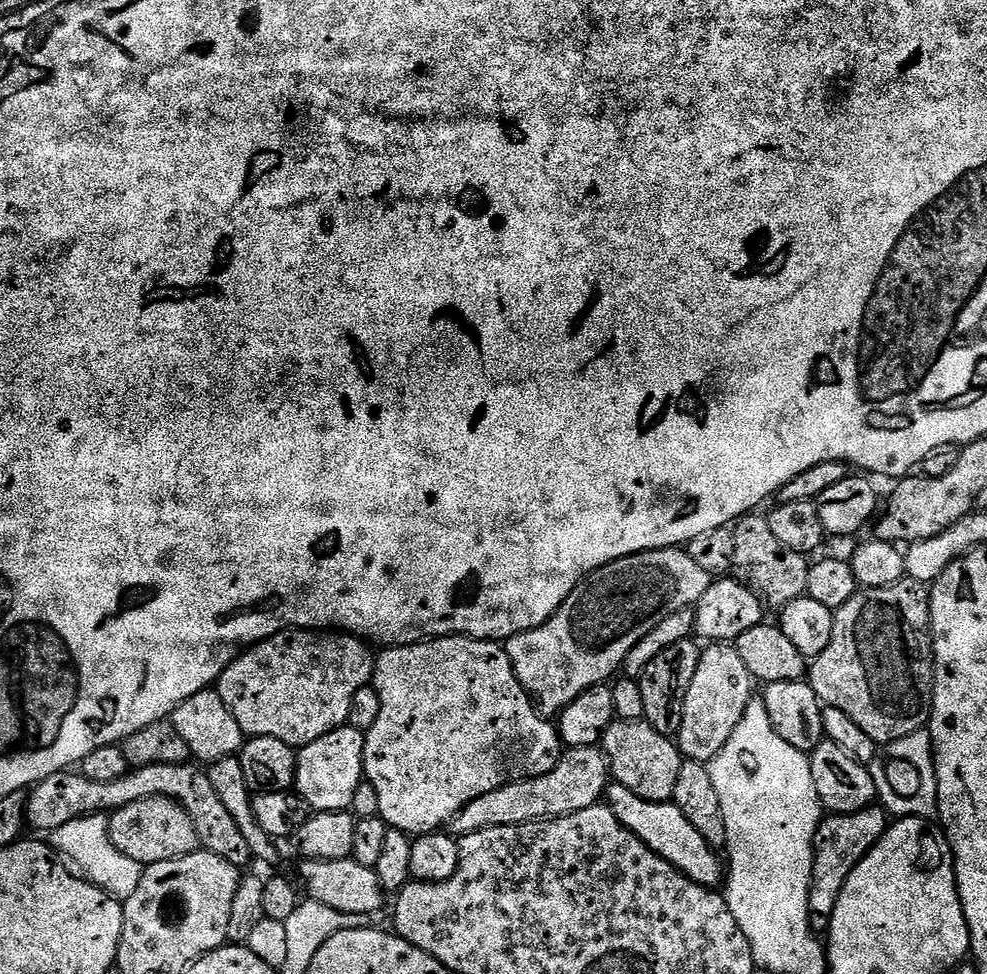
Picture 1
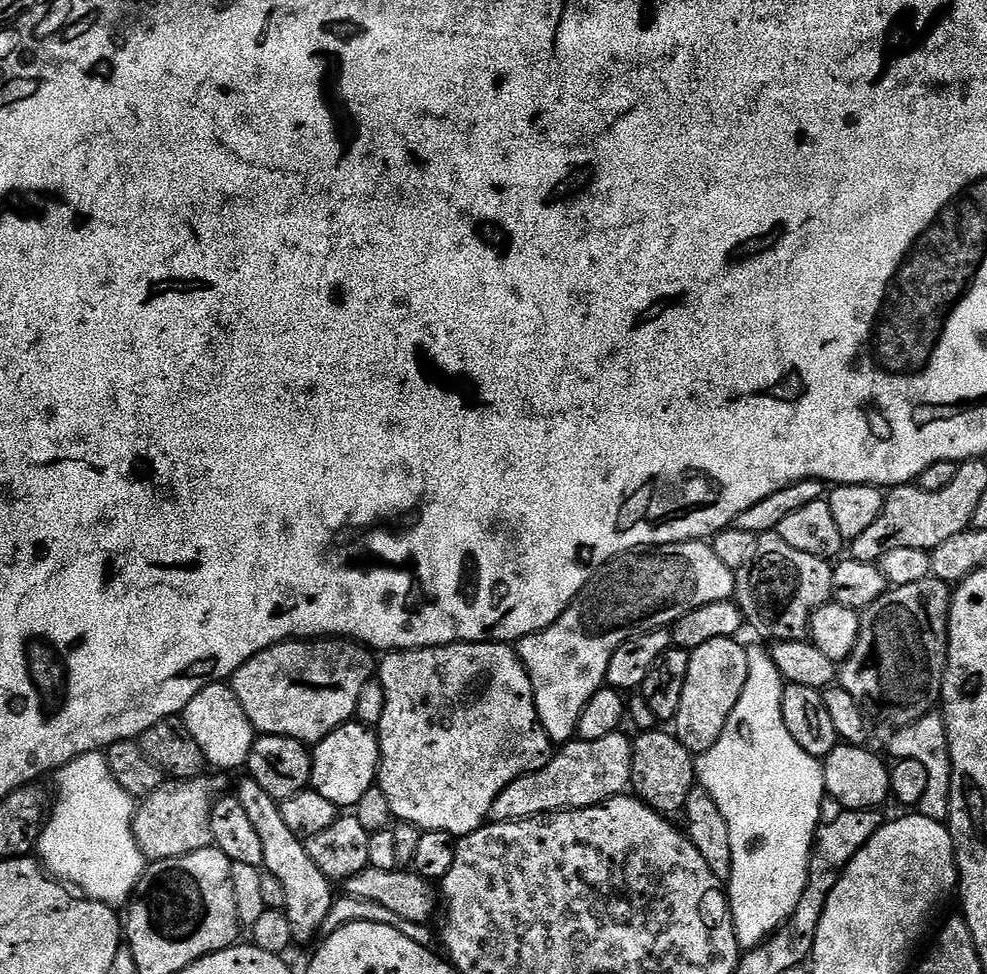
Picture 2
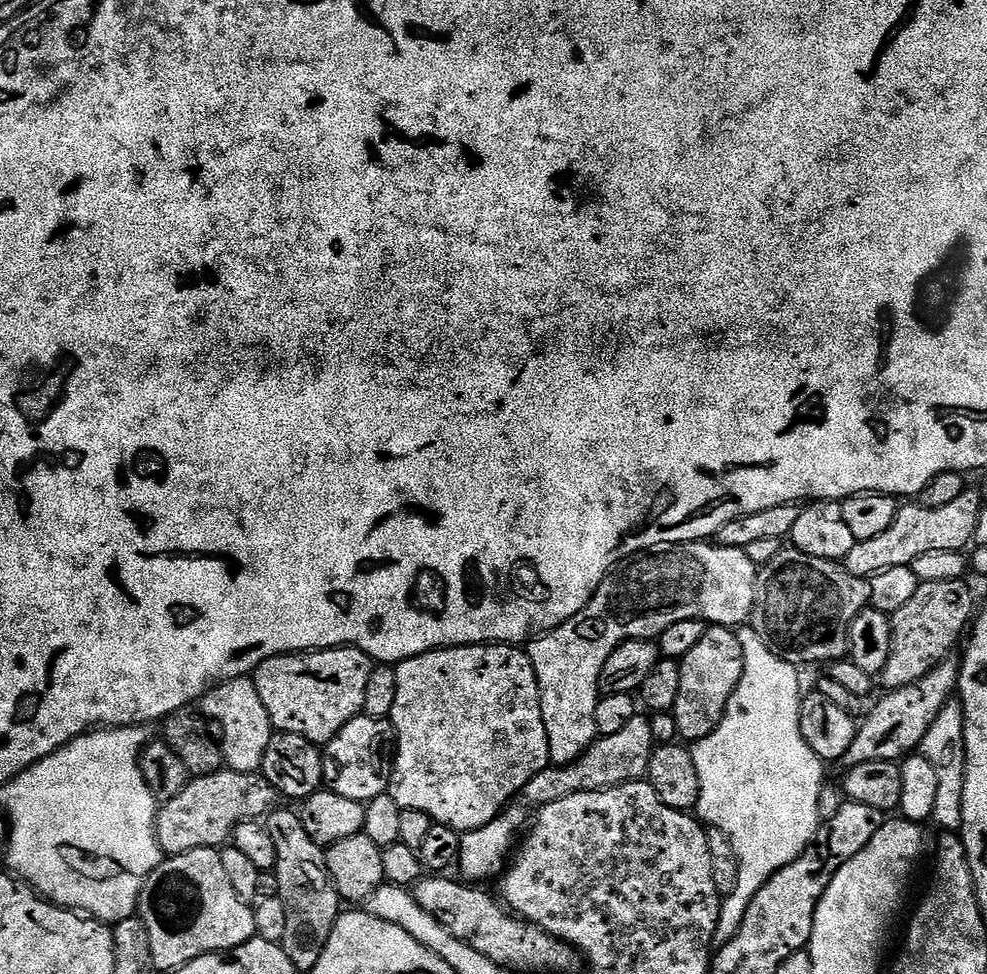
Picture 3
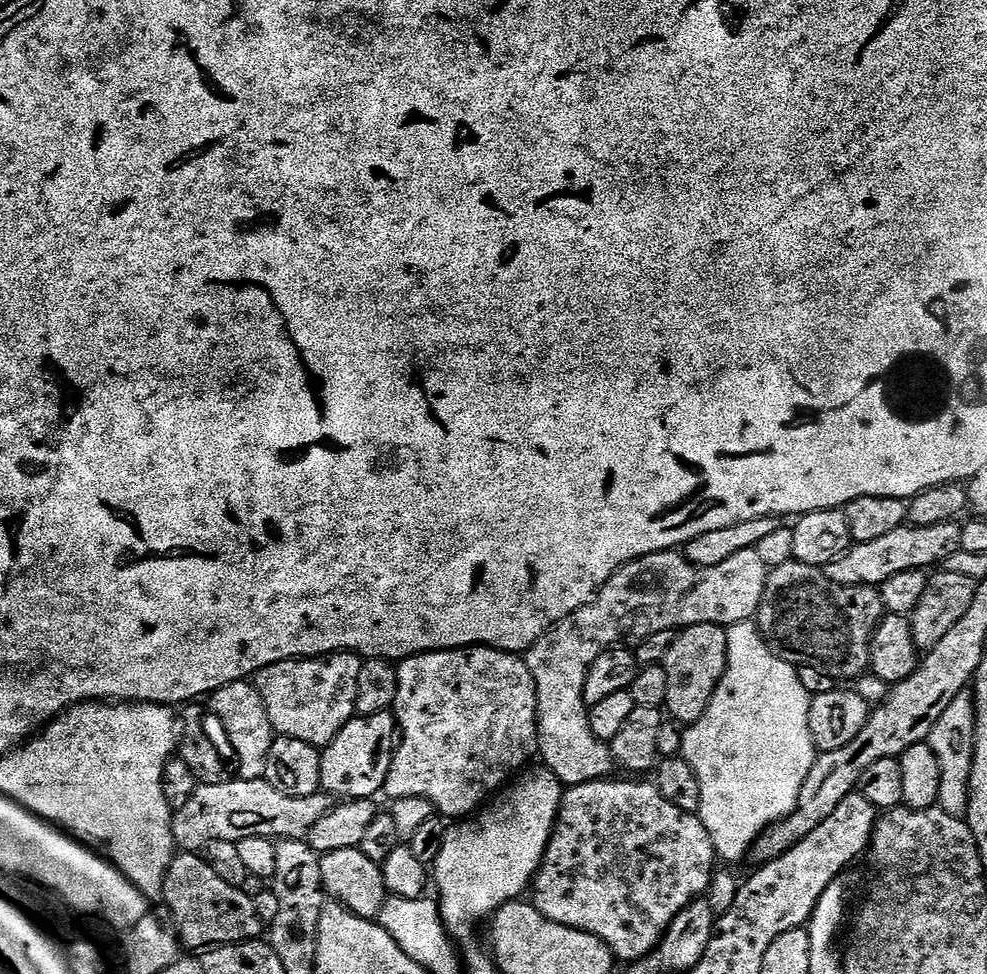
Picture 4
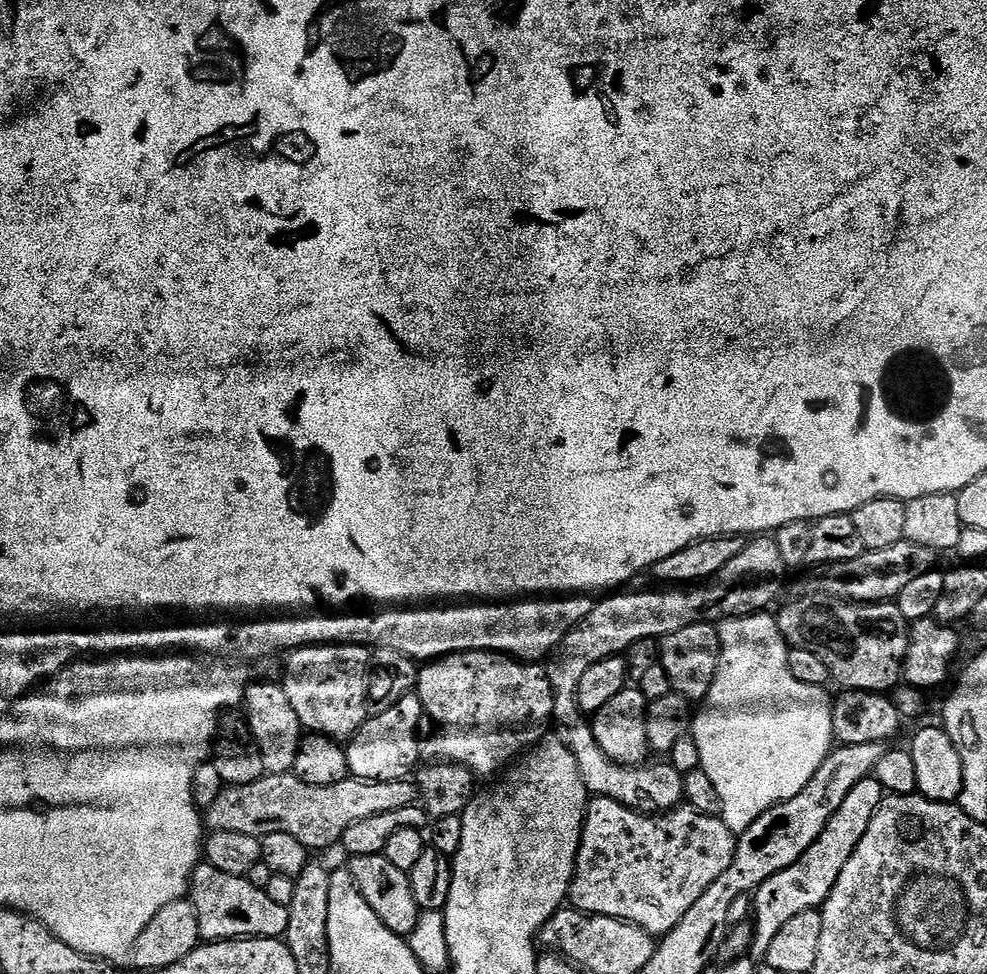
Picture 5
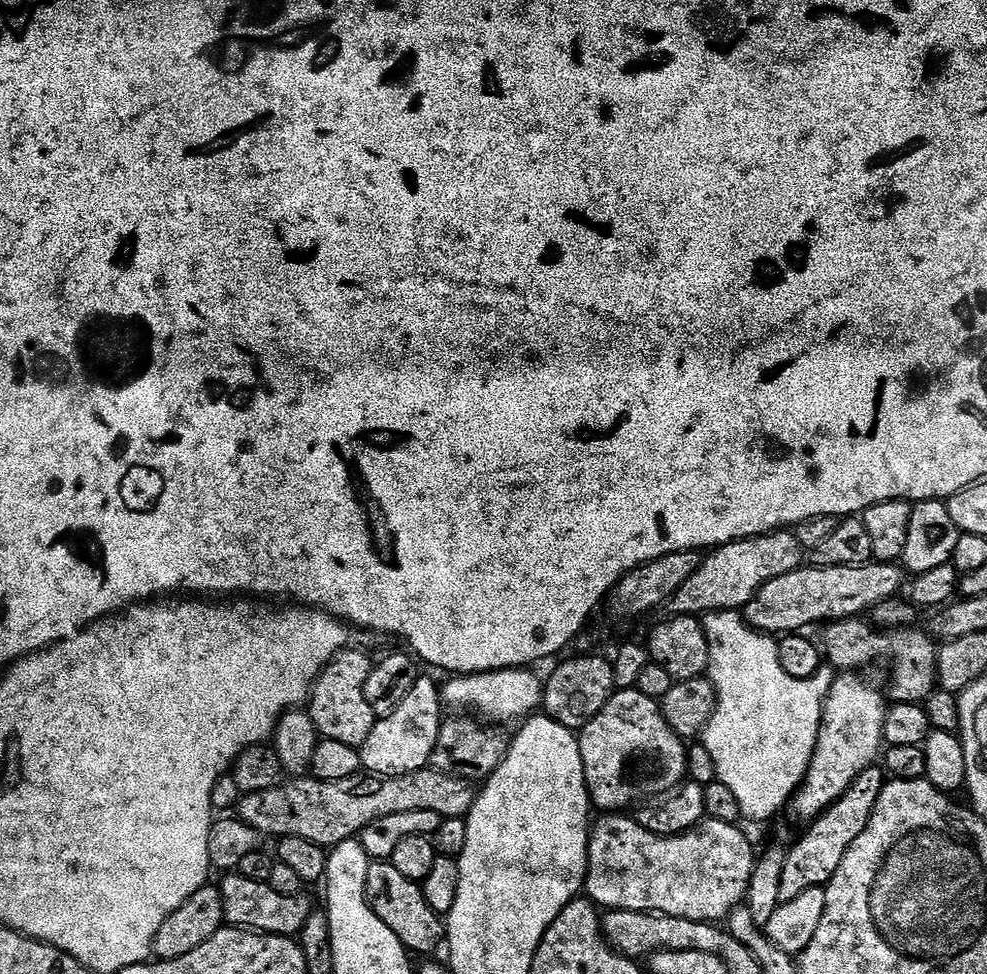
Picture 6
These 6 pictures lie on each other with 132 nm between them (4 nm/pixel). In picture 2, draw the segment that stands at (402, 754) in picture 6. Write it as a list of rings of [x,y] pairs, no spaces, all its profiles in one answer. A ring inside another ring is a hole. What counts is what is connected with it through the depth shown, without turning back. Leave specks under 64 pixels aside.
[[[359,722],[343,724],[341,728],[335,728],[326,738],[322,738],[311,749],[312,754],[312,783],[311,791],[322,794],[329,802],[334,802],[337,809],[352,810],[356,803],[366,794],[366,790],[374,787],[380,771],[380,738],[369,725]]]

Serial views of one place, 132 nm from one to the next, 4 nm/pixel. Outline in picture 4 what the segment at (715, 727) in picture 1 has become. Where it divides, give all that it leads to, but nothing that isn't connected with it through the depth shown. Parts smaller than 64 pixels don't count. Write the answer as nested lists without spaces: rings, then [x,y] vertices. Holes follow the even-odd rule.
[[[695,624],[683,629],[677,635],[674,646],[670,646],[663,665],[668,682],[667,715],[680,726],[698,722],[698,718],[706,714],[728,665],[727,627],[723,624]]]

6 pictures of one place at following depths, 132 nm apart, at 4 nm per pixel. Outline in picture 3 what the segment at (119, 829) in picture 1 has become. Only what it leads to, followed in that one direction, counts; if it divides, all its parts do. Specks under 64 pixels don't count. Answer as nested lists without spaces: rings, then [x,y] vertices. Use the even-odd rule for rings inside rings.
[[[221,770],[209,776],[189,779],[182,794],[159,805],[156,837],[160,843],[160,851],[165,857],[171,858],[195,848],[219,849],[229,843],[237,824],[267,817],[277,804],[276,788],[270,786],[270,782],[259,771]]]

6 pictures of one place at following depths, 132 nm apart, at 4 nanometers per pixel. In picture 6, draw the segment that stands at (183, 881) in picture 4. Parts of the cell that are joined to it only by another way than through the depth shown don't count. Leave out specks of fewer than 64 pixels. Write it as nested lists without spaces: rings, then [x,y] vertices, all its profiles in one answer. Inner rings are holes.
[[[228,874],[221,884],[218,884],[220,906],[224,910],[225,921],[229,925],[245,930],[255,930],[270,936],[299,937],[306,918],[314,911],[314,904],[307,894],[287,896],[278,894],[263,879],[251,880],[248,876]]]

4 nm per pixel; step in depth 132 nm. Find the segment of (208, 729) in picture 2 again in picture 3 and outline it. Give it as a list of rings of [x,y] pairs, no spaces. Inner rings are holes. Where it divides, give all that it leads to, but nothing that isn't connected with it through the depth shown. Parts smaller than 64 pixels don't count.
[[[237,676],[217,684],[204,693],[198,708],[213,725],[220,724],[225,765],[233,772],[257,771],[264,758],[267,739],[274,729],[270,714],[266,714],[266,706],[262,706],[262,698],[258,698],[255,679]]]

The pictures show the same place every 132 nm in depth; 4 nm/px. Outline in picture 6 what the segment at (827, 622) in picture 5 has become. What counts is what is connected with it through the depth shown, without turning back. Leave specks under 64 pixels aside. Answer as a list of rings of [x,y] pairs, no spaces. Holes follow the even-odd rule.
[[[867,619],[833,620],[823,629],[822,652],[827,663],[841,673],[856,672],[881,660],[888,667],[886,696],[892,704],[923,705],[937,691],[936,648],[927,631],[912,632],[911,627],[883,629],[873,626]],[[828,628],[828,629],[827,629]],[[829,660],[829,661],[828,661]],[[840,668],[840,669],[839,669]]]

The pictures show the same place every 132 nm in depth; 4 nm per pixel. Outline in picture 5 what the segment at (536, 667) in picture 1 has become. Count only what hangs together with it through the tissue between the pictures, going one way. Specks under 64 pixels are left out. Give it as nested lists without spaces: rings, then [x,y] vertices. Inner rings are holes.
[[[752,538],[745,543],[736,558],[726,562],[726,566],[722,566],[722,570],[718,570],[718,574],[708,580],[688,582],[683,586],[644,588],[641,592],[620,590],[605,595],[599,602],[593,603],[586,618],[579,620],[564,635],[546,664],[550,686],[554,690],[554,732],[568,747],[570,754],[574,754],[574,762],[578,762],[578,774],[592,796],[614,798],[614,802],[630,810],[655,816],[681,807],[684,799],[684,773],[674,770],[674,766],[667,762],[619,764],[602,754],[602,748],[598,742],[594,742],[589,717],[578,706],[576,691],[578,682],[582,682],[582,674],[586,674],[594,662],[626,653],[640,639],[659,641],[674,634],[674,630],[682,630],[686,626],[711,624],[765,611],[776,592],[780,575],[785,575],[785,572],[782,554],[778,554],[775,539]]]

